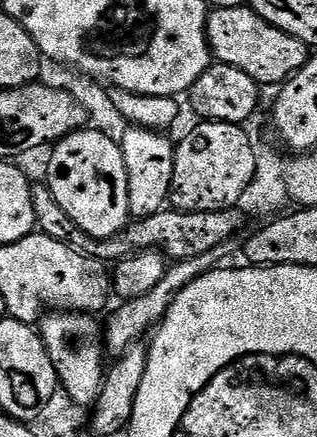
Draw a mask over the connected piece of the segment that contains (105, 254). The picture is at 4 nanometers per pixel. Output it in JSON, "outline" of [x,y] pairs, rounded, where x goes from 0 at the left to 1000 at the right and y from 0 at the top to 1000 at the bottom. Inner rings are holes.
{"outline":[[[126,416],[104,428],[101,460],[123,538],[170,545],[170,554],[196,554],[265,586],[293,586],[300,595],[331,600],[375,600],[451,577],[508,579],[543,600],[625,590],[625,581],[656,581],[662,572],[675,572],[675,563],[700,563],[700,554],[754,542],[757,519],[776,506],[773,490],[744,476],[716,476],[697,485],[521,481],[407,510],[404,519],[369,540],[312,549],[262,531],[233,508],[233,499],[221,499],[221,490],[208,490],[208,481],[183,471],[148,419]]]}

